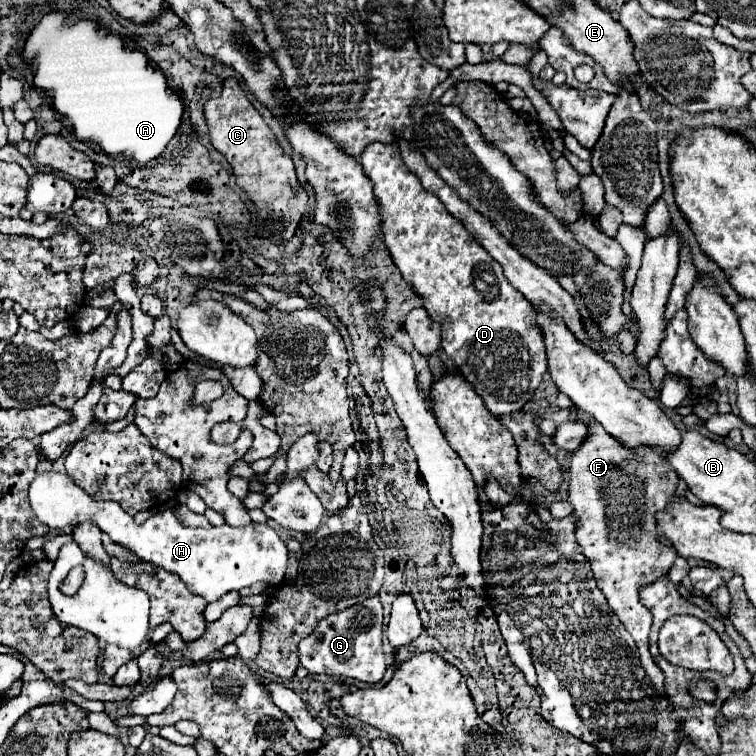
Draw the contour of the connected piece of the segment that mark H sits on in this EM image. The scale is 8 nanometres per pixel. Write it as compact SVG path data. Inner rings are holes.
M44 472L38 474L30 486L30 504L38 520L50 528L76 526L80 522L96 522L102 532L110 534L112 542L130 548L140 560L158 564L176 572L192 594L202 596L208 602L220 600L232 590L240 590L254 582L268 582L276 586L286 576L288 550L280 536L266 524L248 524L244 528L232 528L228 524L220 528L188 528L172 510L150 516L144 524L136 524L134 516L124 512L114 502L96 502L82 492L68 474Z

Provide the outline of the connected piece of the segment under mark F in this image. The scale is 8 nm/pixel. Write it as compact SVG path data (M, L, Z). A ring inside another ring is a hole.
M572 410L572 414L576 414L576 422L584 422L590 428L590 436L576 452L572 452L570 462L568 502L574 506L574 516L578 518L576 540L592 566L598 588L604 592L614 614L632 634L648 678L662 692L662 670L654 664L648 652L652 616L640 604L638 588L650 580L658 580L658 576L666 576L678 558L670 546L658 544L656 540L656 512L664 510L674 498L678 474L670 468L662 452L640 448L638 454L632 454L604 432L594 418L578 410Z

